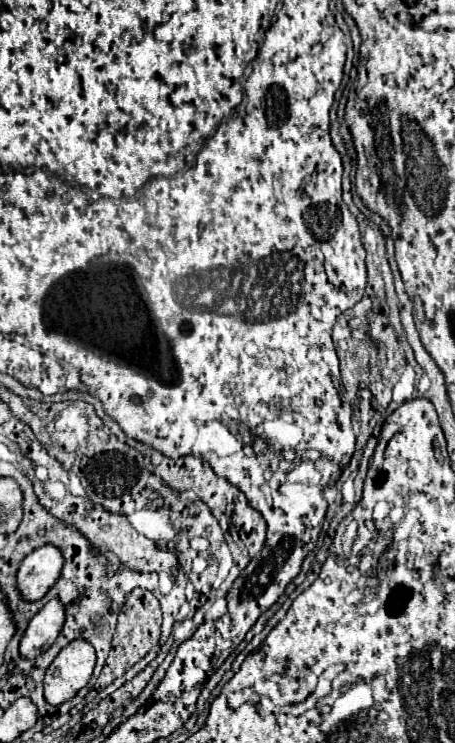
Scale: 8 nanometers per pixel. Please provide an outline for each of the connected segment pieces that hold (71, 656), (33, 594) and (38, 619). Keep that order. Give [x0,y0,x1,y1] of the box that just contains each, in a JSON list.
[[45,639,95,705],[17,545,63,601],[19,599,65,659]]

